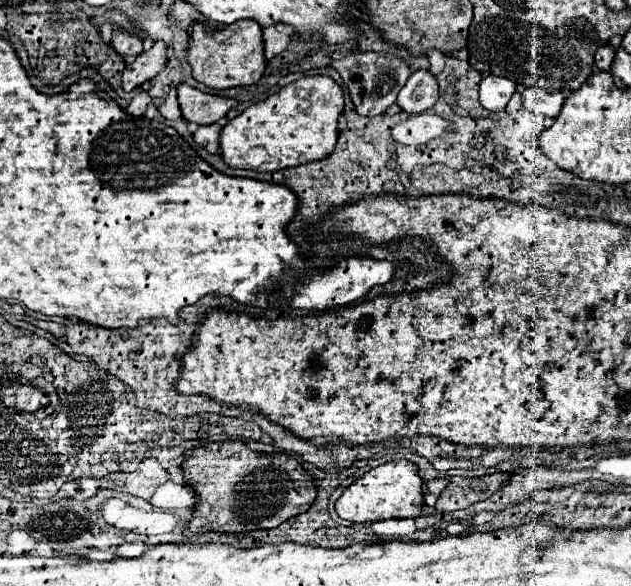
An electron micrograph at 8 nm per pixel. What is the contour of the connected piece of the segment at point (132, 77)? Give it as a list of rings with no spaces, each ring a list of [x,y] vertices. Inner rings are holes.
[[[154,41],[154,45],[140,53],[132,63],[126,65],[122,73],[122,89],[132,91],[140,87],[144,81],[154,79],[158,73],[162,73],[166,67],[166,43]]]

